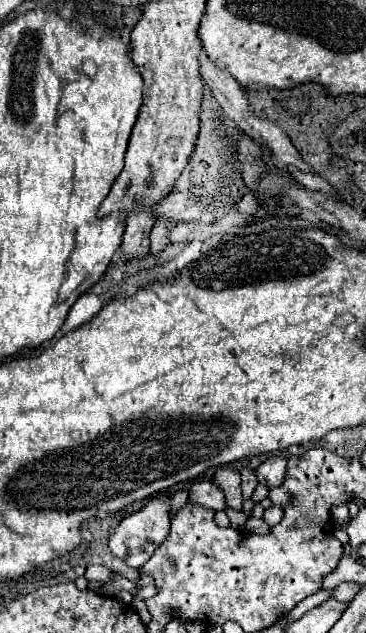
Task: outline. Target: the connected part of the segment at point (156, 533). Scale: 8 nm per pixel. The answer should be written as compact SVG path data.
M153 497L147 503L147 507L143 507L137 513L127 515L119 523L119 527L113 531L111 539L109 539L109 547L111 547L113 555L123 559L129 567L137 567L139 569L141 565L145 565L149 561L149 557L155 553L155 549L169 535L169 525L171 525L171 521L169 521L169 505L171 505L169 497Z

